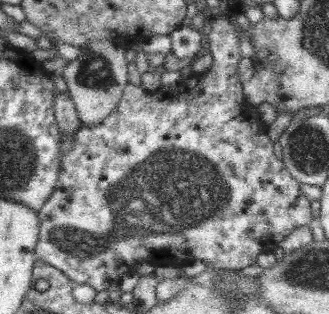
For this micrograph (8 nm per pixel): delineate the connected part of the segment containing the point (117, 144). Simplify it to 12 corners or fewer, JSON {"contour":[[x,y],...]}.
{"contour":[[209,69],[59,135],[38,259],[240,271],[309,202]]}

